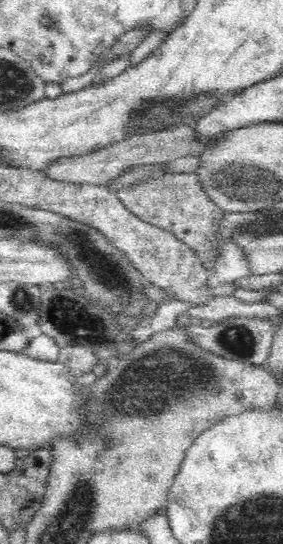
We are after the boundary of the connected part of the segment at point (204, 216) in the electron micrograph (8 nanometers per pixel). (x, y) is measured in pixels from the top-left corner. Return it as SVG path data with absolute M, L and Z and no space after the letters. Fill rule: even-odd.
M166 173L150 176L144 182L140 180L124 190L118 190L116 196L134 216L172 233L179 241L194 249L208 273L213 274L218 260L218 251L214 249L218 246L216 230L220 228L216 220L220 220L226 211L212 202L202 186L196 173Z

